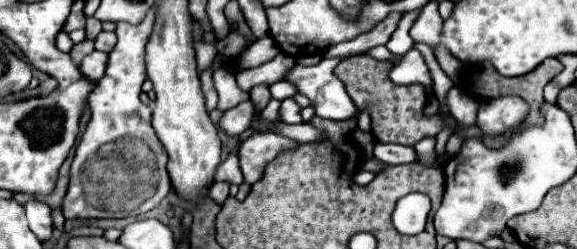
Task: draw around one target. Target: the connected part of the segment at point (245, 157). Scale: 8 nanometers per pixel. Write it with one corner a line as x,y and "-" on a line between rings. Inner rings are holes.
255,133
247,137
239,149
239,161
241,161
241,171
245,175
245,183
249,185
257,183
263,177
267,163
273,161
275,155
279,155
279,151
297,145
299,145
297,141
273,133

